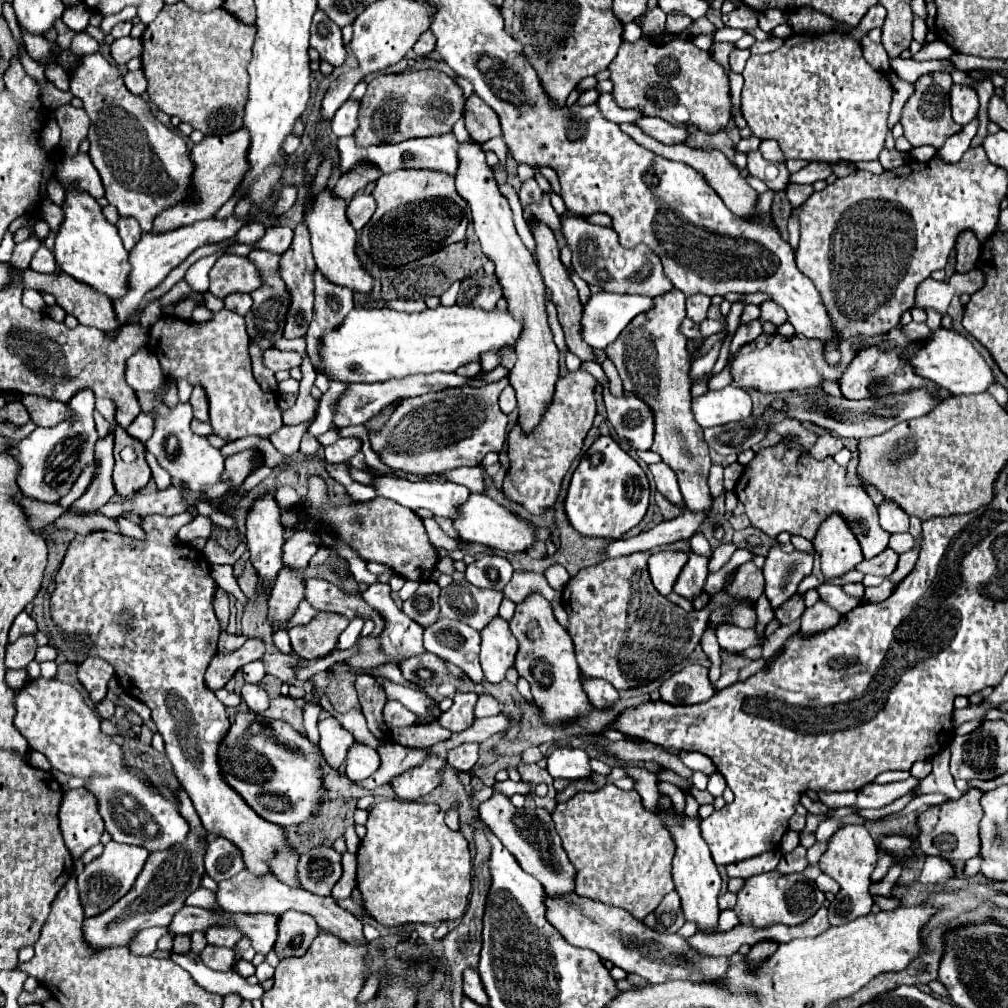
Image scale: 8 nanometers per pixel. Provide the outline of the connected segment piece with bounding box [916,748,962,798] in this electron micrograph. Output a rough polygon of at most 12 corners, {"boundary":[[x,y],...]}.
{"boundary":[[948,750],[934,756],[934,770],[916,786],[918,794],[960,798],[948,770]]}

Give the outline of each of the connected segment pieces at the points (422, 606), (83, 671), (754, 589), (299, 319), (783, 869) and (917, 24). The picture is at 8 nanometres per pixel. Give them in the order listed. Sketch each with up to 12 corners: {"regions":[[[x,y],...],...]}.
{"regions":[[[420,582],[402,612],[428,628],[440,616],[440,586]],[[100,658],[78,666],[78,682],[92,702],[106,696],[114,668]],[[746,562],[726,588],[736,602],[756,602],[764,594],[764,576]],[[306,224],[280,256],[290,288],[284,338],[306,334],[314,306],[314,258]],[[806,848],[784,854],[778,872],[794,874],[806,868]],[[914,14],[914,40],[926,44],[926,20]]]}

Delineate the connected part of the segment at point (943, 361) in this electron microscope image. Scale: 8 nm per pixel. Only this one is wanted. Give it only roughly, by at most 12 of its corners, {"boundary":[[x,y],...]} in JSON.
{"boundary":[[932,332],[914,370],[954,396],[998,382],[962,334]]}

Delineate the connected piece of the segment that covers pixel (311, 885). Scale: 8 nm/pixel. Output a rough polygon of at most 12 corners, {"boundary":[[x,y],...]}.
{"boundary":[[334,848],[300,854],[298,876],[304,890],[330,896],[342,876]]}

